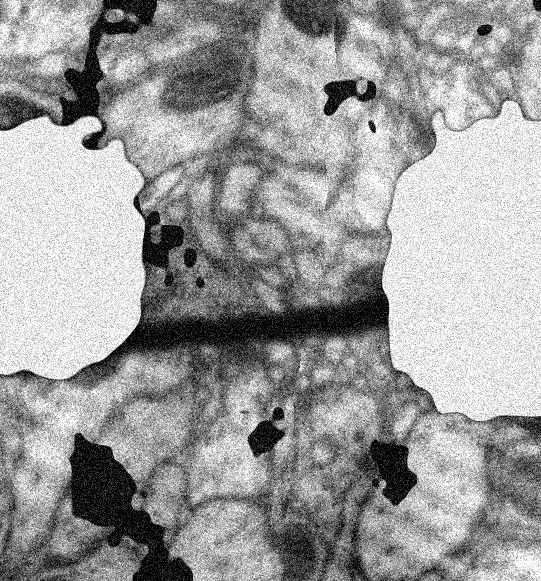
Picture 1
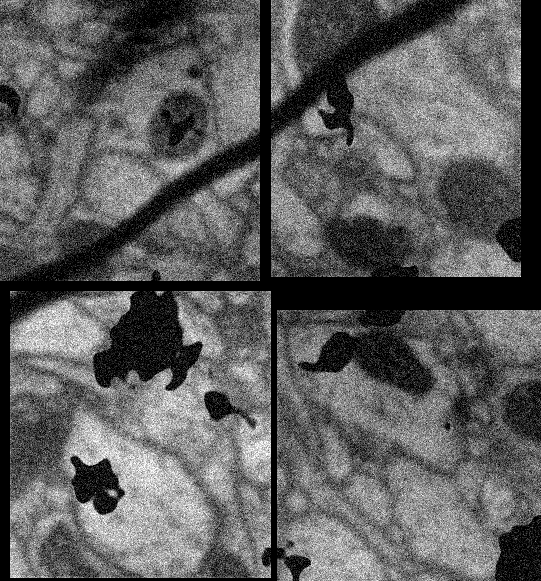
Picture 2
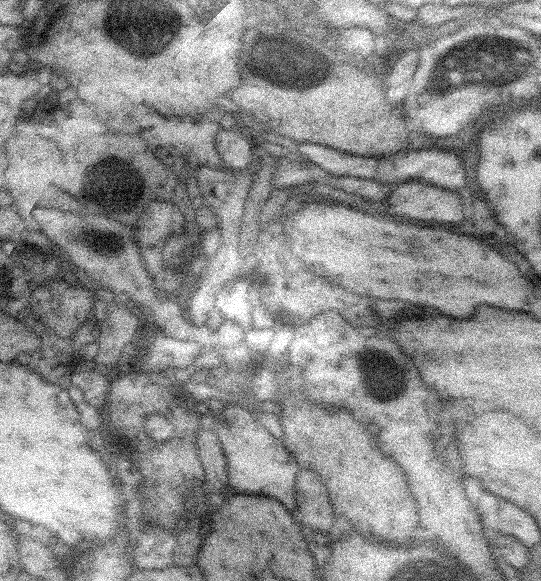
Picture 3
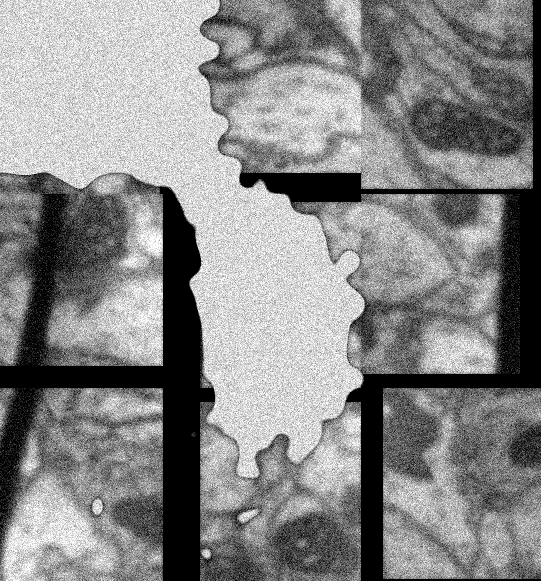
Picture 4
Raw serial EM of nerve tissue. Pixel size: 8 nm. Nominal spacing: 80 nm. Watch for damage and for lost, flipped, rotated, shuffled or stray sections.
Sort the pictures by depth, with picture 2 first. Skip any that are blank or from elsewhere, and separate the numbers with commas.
2, 4, 1, 3

